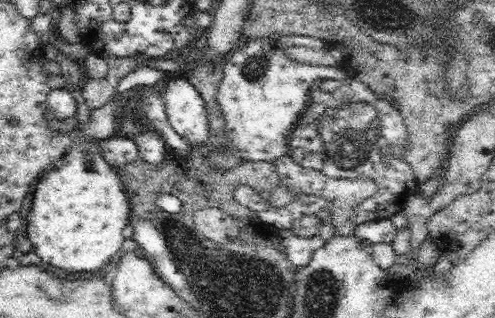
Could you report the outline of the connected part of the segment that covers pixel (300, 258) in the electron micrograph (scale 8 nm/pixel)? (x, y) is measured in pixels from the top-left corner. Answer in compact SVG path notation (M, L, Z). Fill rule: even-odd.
M291 228L279 230L279 237L286 257L294 266L299 268L305 267L312 260L314 251L323 244L320 235L300 238Z

